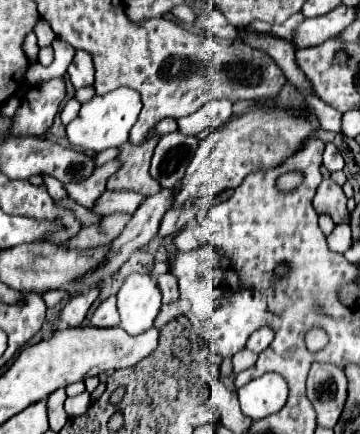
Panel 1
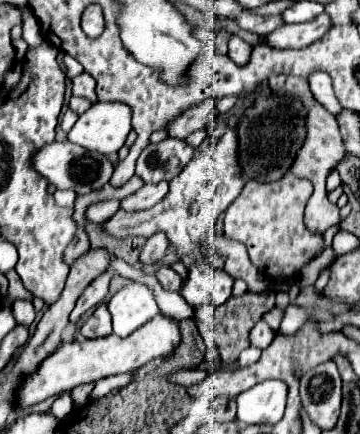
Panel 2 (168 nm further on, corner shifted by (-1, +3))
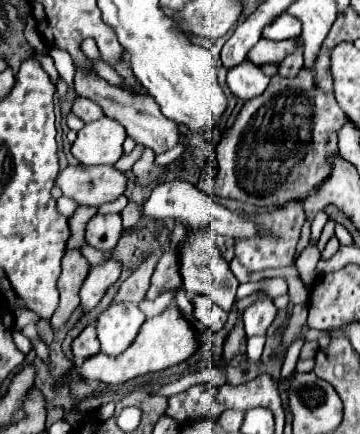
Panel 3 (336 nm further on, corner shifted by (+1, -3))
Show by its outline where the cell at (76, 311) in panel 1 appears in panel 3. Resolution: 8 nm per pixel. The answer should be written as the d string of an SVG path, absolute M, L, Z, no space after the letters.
M107 258L107 262L101 264L101 266L91 266L89 276L83 282L83 288L79 292L83 312L93 310L101 302L103 294L107 292L107 288L117 282L119 274L121 274L121 264L117 264L111 258Z

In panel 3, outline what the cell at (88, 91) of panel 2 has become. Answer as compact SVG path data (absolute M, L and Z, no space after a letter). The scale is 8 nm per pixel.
M75 94L73 102L71 102L71 110L83 120L83 122L93 122L93 120L99 120L103 116L103 110L101 106L97 106L93 100L85 98L85 96L79 96Z

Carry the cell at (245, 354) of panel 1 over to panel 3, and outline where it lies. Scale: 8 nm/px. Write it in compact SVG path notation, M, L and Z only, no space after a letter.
M253 336L247 340L247 360L249 362L257 362L261 358L263 344L265 344L265 338L261 338L261 336Z

